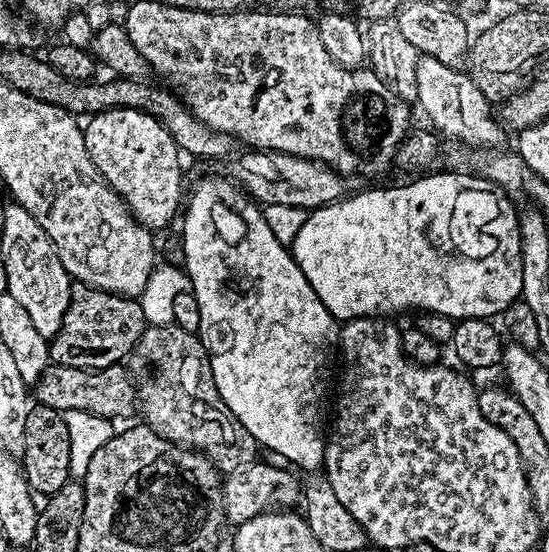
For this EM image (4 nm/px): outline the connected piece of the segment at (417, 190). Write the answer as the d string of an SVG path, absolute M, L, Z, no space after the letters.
M430 171L419 181L410 181L407 185L394 185L391 189L366 189L363 193L347 195L340 201L325 205L319 209L309 210L306 214L304 227L296 233L292 246L294 261L304 271L312 291L328 307L328 311L339 322L351 321L353 317L377 317L394 313L406 313L409 309L418 309L427 313L439 313L445 317L461 319L463 317L497 318L514 301L522 295L522 280L520 279L520 231L518 230L519 210L514 210L515 202L507 197L506 192L498 185L493 185L488 179L474 177L471 173L451 173L449 171Z

